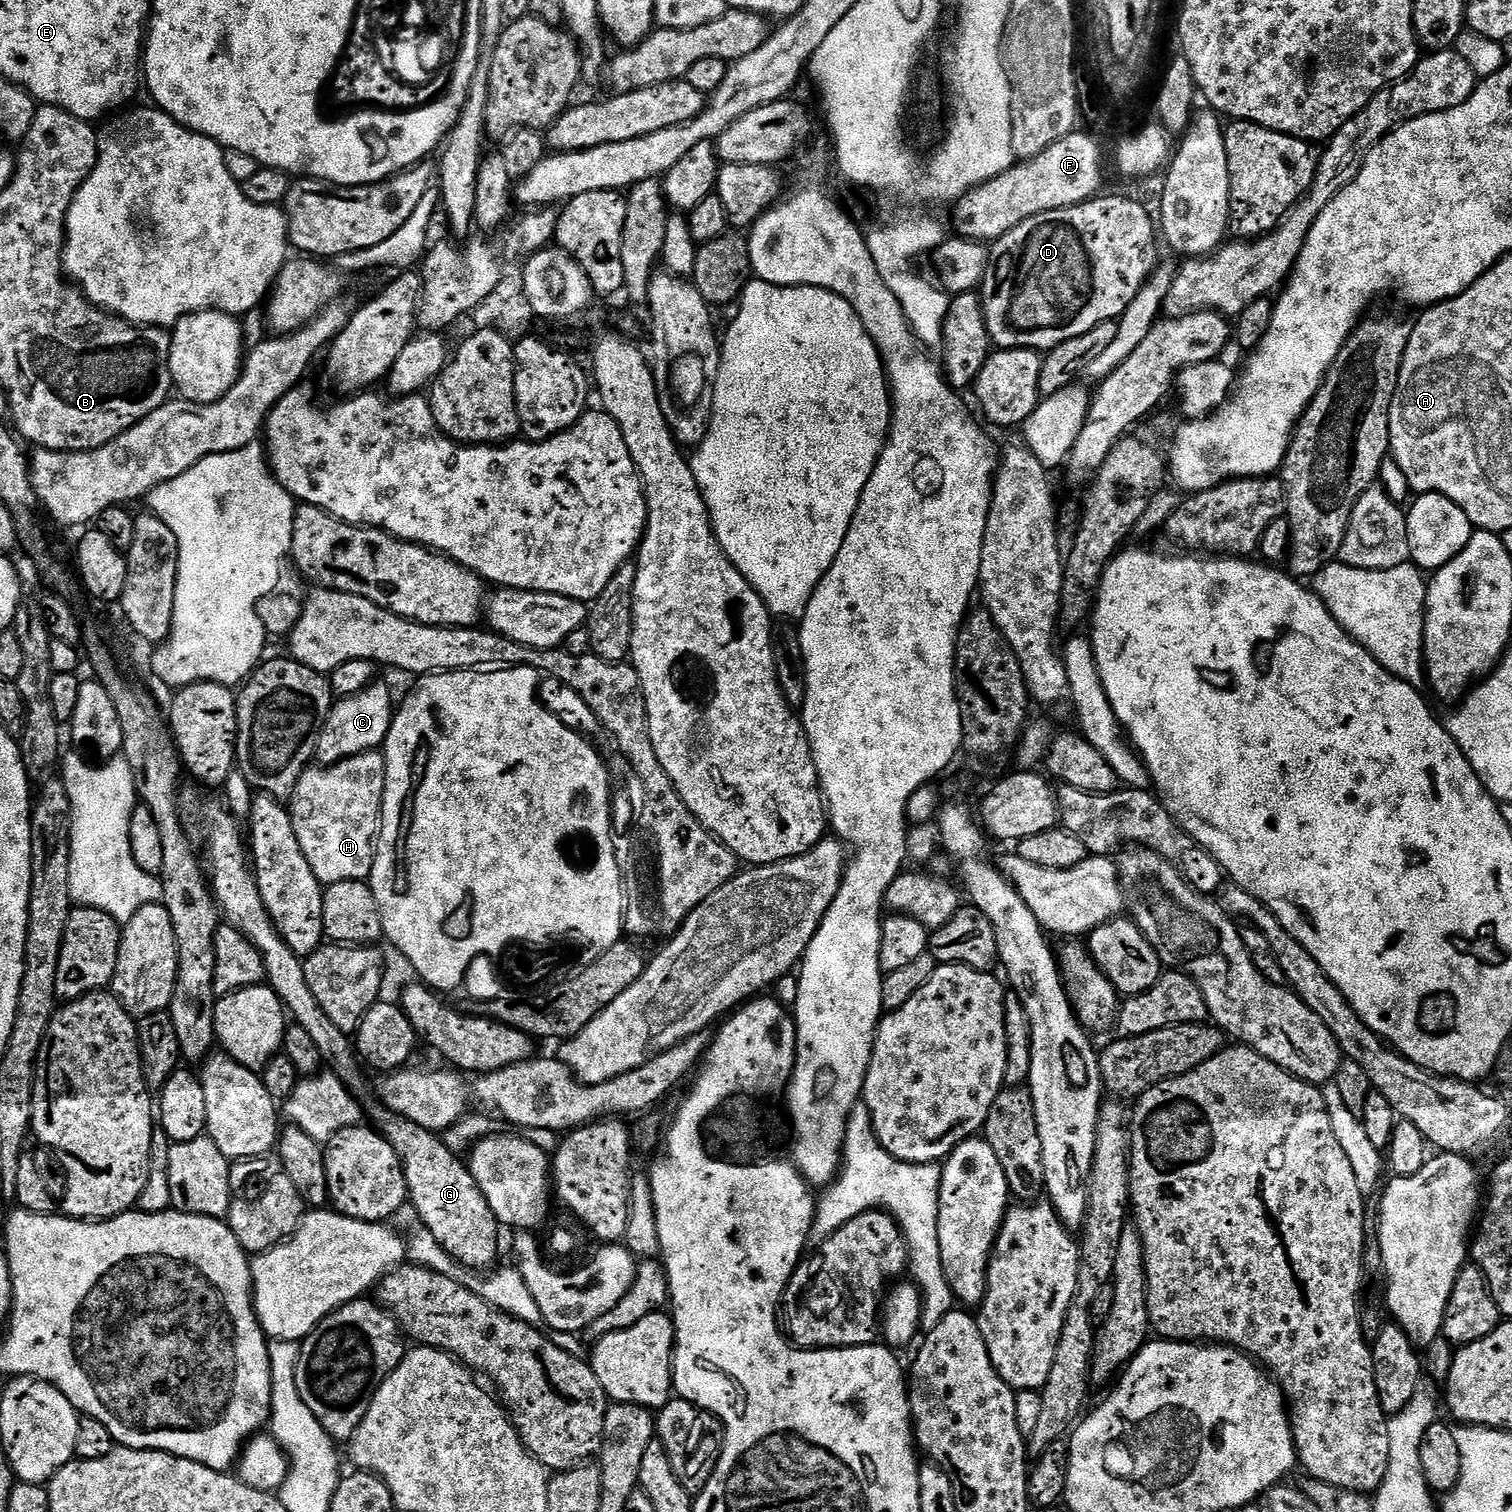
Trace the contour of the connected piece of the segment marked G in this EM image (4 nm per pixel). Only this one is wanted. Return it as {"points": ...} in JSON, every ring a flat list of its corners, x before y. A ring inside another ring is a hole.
{"points":[[377,1106,372,1112,372,1120,380,1135,388,1139,390,1146,394,1146,404,1168,409,1201,440,1247,452,1256,461,1269,491,1269,497,1263,496,1255,500,1252,502,1225,494,1210,490,1210,482,1190,478,1190,478,1182,474,1182,467,1163,459,1160,440,1141,443,1139,437,1133,418,1126,418,1122,410,1122,397,1112]]}

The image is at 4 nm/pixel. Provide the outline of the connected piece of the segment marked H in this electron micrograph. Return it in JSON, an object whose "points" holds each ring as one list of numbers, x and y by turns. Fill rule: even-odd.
{"points":[[383,751,363,752,331,766,308,768,292,788,290,811,294,834,310,870,321,885,367,881,376,857,380,811,384,805,386,762]]}

